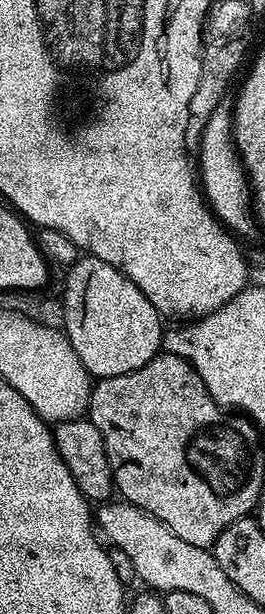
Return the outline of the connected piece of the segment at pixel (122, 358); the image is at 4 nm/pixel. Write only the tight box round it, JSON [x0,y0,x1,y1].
[61,256,165,379]

